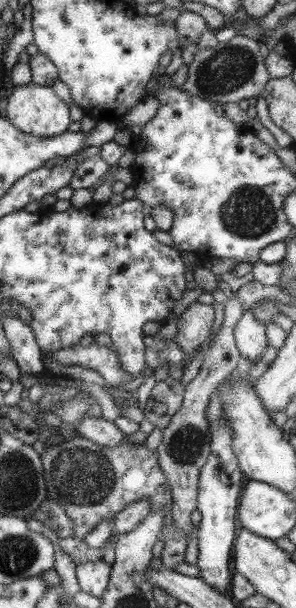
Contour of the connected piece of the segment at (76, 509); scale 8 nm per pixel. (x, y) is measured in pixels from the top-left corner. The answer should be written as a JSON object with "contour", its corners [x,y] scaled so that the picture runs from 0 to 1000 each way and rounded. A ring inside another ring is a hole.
{"contour":[[[243,717],[189,734],[159,734],[142,745],[166,817],[203,826],[243,852],[247,883],[277,883],[304,877],[331,860],[351,852],[368,852],[402,844],[419,832],[439,831],[459,822],[500,822],[510,840],[547,839],[557,844],[547,870],[537,877],[537,888],[554,890],[554,900],[541,908],[544,929],[561,936],[578,936],[622,923],[622,903],[628,890],[615,887],[615,878],[584,867],[578,859],[578,804],[534,766],[520,740],[486,732],[439,732],[422,717],[392,735],[351,735],[280,717]]]}

